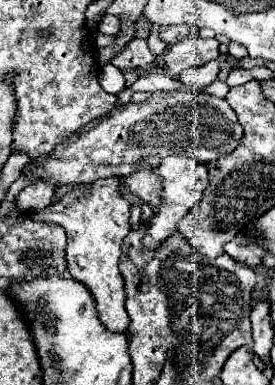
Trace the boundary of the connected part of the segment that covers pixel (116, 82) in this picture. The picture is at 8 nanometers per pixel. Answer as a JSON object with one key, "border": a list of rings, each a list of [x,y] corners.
{"border":[[[106,64],[102,68],[102,72],[100,72],[100,84],[102,84],[102,88],[108,94],[120,94],[126,88],[122,72],[116,66],[112,66],[112,64]]]}

